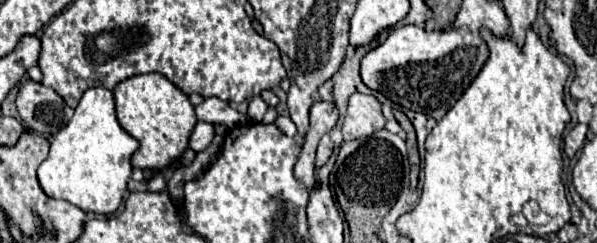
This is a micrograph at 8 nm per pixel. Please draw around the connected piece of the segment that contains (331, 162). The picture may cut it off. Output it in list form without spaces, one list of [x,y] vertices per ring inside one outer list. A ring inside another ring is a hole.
[[[335,148],[333,154],[331,155],[331,158],[318,171],[318,178],[316,181],[316,185],[319,185],[323,182],[328,182],[329,175],[332,172],[333,168],[335,167],[338,151],[339,151],[338,148]]]

